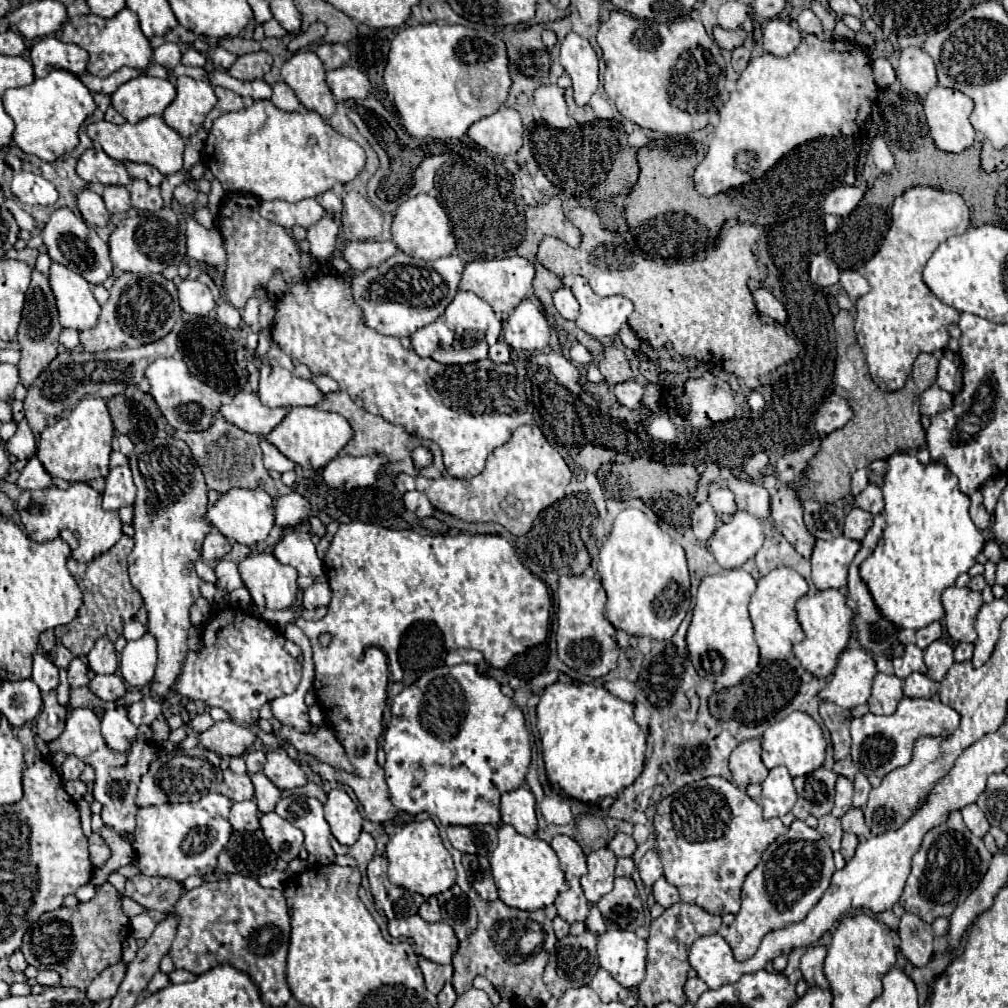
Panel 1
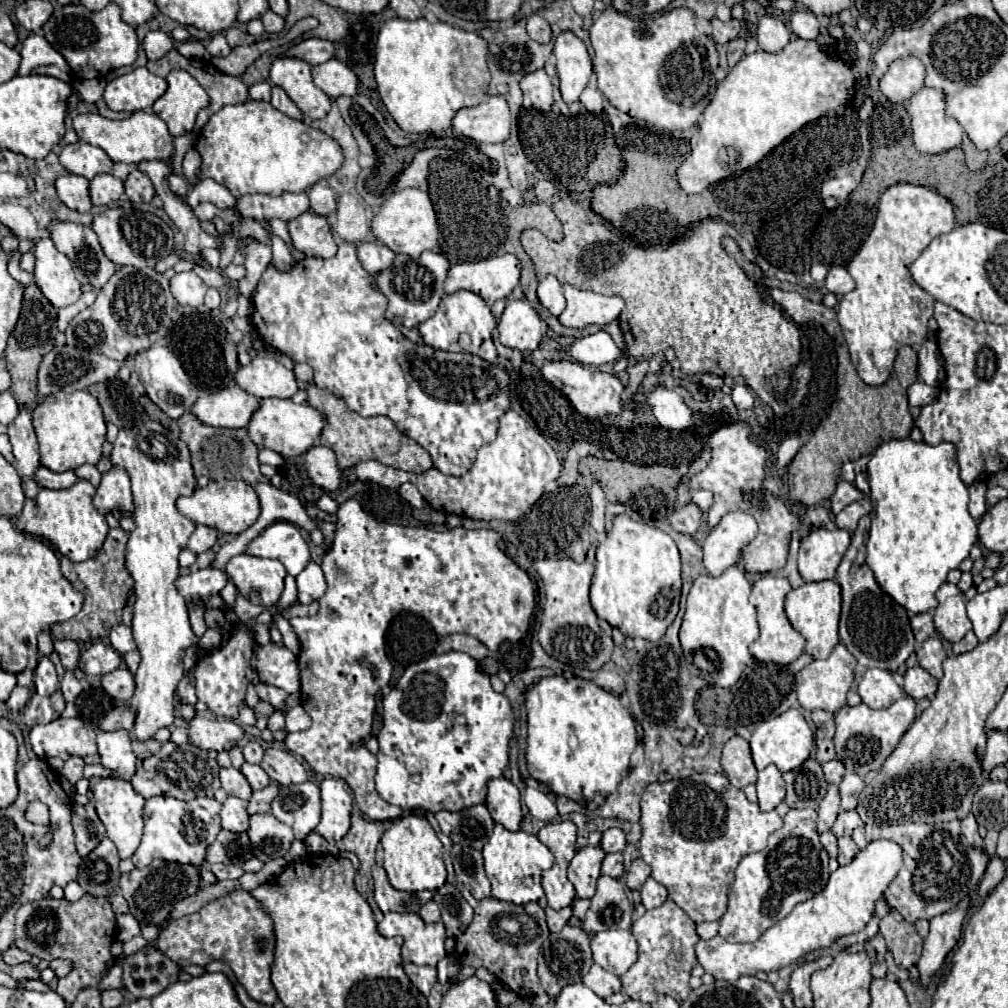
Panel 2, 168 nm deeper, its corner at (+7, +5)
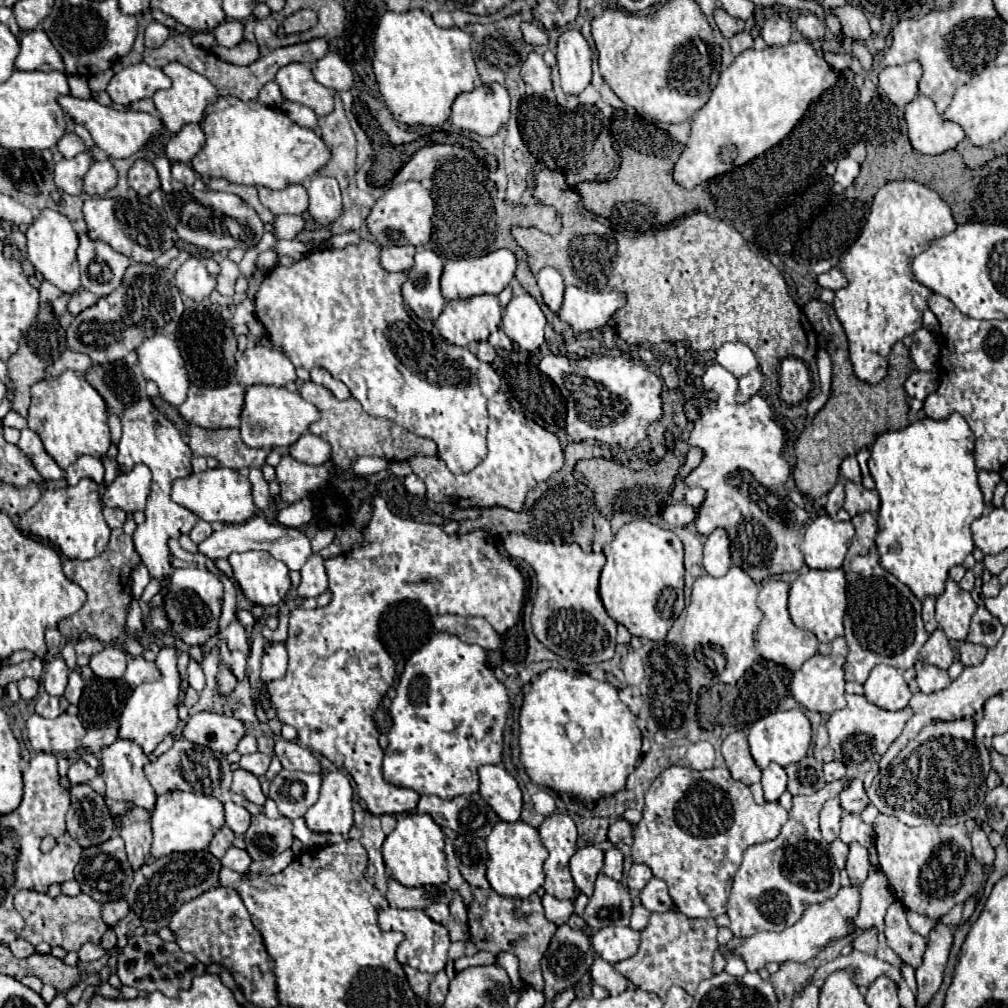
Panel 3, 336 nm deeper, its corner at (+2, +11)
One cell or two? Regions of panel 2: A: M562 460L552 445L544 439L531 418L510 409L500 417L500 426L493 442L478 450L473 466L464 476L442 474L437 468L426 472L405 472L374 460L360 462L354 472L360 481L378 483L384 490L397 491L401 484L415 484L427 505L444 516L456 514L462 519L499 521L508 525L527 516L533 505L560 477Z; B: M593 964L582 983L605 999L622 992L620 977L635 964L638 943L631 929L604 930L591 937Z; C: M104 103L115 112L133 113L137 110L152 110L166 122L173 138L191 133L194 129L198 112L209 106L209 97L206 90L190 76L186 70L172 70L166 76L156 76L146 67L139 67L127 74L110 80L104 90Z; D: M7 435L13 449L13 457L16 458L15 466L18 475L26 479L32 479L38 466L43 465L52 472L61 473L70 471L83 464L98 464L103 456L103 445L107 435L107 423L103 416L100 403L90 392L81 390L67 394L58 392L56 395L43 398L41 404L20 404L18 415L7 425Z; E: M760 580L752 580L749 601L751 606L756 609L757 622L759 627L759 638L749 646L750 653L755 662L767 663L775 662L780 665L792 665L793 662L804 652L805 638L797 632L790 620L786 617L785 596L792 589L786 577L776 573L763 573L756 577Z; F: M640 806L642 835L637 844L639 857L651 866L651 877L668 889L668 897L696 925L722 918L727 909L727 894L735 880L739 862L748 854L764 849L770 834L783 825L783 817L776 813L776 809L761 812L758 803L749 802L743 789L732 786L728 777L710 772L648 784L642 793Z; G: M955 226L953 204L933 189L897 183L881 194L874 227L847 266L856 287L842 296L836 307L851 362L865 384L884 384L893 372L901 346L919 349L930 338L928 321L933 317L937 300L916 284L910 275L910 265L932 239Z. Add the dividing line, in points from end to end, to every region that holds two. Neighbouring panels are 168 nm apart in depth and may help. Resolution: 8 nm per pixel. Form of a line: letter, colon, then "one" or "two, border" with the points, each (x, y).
A: one
B: two, border (593, 963), (597, 963), (618, 977)
C: two, border (165, 79), (167, 87), (152, 104), (152, 109)
D: two, border (34, 406), (31, 414), (32, 424), (38, 442), (39, 461), (41, 464)
E: one
F: one
G: one

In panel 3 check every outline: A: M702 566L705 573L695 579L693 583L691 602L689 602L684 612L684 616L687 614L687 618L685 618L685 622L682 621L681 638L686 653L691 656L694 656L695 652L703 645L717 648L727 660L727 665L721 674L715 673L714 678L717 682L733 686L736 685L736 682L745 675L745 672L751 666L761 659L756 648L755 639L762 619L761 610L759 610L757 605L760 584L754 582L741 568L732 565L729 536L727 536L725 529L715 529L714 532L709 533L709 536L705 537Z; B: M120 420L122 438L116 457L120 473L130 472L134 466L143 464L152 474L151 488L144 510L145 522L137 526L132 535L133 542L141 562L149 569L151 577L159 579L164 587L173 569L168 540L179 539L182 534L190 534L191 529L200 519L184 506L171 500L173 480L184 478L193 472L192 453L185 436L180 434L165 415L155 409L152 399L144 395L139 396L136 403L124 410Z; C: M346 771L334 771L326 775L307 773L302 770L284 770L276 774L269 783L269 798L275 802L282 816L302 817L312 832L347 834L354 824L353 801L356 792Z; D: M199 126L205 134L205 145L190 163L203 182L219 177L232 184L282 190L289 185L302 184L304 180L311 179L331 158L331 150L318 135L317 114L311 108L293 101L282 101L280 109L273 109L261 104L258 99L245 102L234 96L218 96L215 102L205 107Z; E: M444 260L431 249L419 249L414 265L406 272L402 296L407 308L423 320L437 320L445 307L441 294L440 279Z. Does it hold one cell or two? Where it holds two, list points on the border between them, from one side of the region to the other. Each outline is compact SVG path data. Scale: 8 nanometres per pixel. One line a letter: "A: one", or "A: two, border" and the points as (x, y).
A: two, border (731, 564), (719, 577), (705, 573)
B: one
C: two, border (323, 776), (318, 797), (304, 812), (302, 817)
D: two, border (280, 109), (301, 126), (316, 130)
E: one

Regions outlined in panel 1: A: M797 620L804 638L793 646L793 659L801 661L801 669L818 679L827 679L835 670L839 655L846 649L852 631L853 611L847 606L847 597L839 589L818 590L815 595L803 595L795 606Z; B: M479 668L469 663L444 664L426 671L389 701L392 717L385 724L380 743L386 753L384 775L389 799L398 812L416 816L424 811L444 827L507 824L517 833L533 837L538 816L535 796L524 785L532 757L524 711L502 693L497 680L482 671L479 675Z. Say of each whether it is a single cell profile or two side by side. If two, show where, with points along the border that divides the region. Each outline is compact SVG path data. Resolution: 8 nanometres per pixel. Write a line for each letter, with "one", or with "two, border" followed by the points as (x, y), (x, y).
A: one
B: two, border (523, 785), (507, 790), (500, 796), (500, 823)

